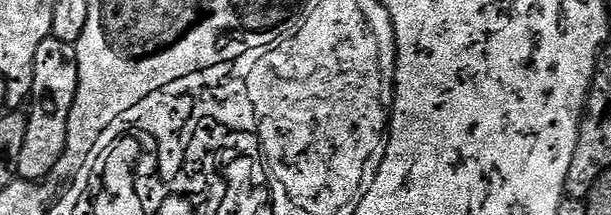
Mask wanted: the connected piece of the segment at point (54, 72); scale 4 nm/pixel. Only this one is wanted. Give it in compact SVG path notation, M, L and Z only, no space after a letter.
M51 34L39 45L33 63L33 95L27 108L27 138L23 138L23 151L19 153L17 174L20 179L34 182L44 180L64 154L68 119L72 103L75 102L78 82L77 45L59 42L59 38Z

